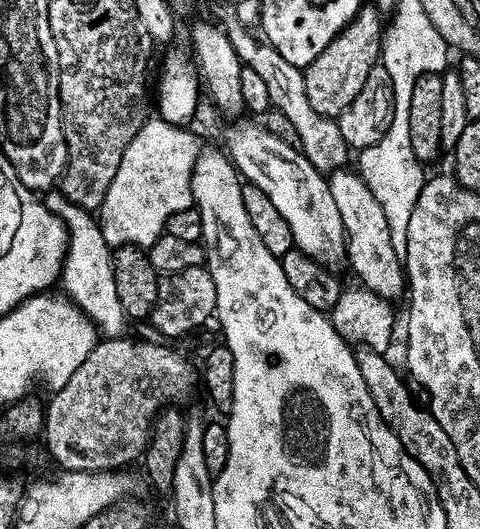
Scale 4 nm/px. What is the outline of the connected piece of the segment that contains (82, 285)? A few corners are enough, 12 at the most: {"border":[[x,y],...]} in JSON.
{"border":[[47,200],[69,230],[64,295],[102,337],[124,337],[113,253],[90,209]]}

